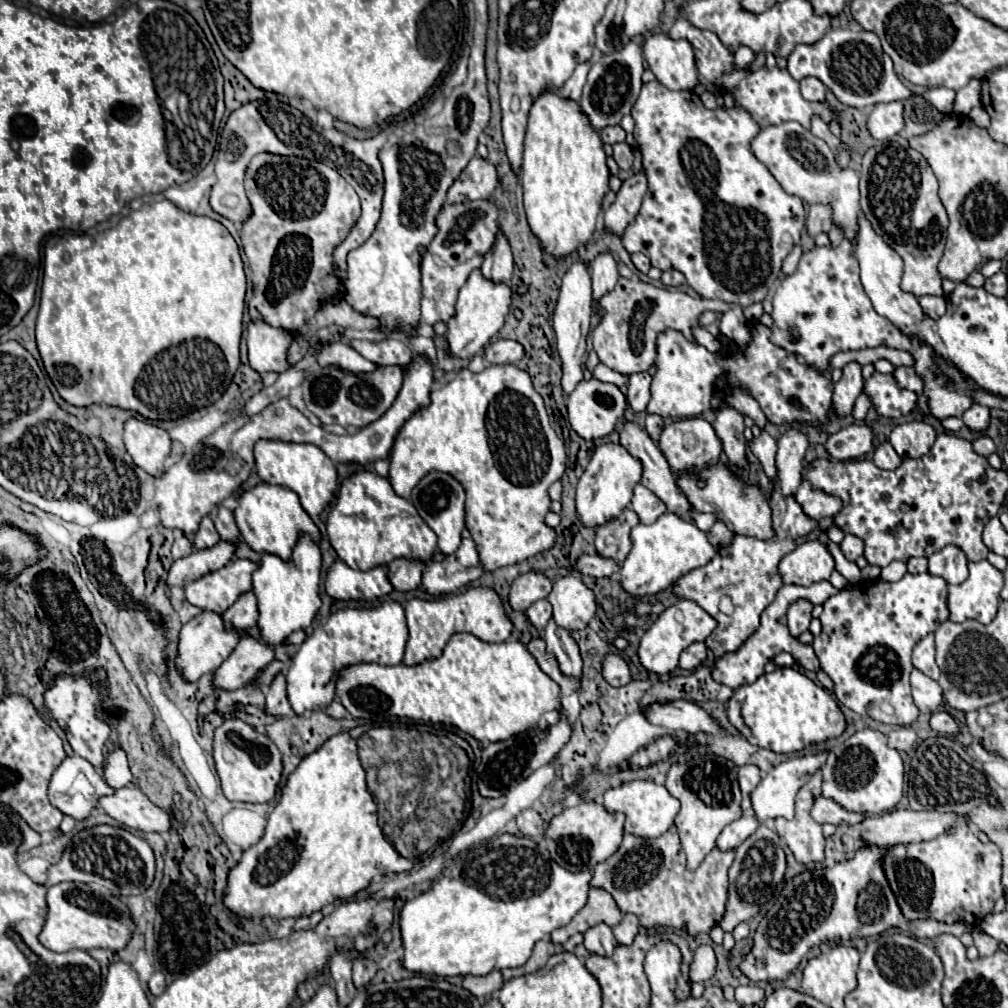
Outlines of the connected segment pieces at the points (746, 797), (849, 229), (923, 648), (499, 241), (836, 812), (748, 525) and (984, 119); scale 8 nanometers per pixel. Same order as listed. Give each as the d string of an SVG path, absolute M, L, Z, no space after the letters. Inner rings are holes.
M740 766L740 770L738 770L738 782L740 782L740 790L742 790L742 814L752 814L750 792L760 782L760 770L758 770L758 766Z
M784 122L778 126L762 128L760 134L752 140L752 152L788 194L802 198L810 206L828 204L832 208L832 224L842 230L844 238L850 240L852 246L856 246L858 218L862 214L858 204L860 178L854 170L840 168L836 164L836 156L824 140L816 138L798 122Z
M928 634L926 638L922 638L916 644L916 648L912 652L912 664L916 670L924 672L932 680L938 680L940 670L938 670L936 660L934 660L934 634Z
M502 230L500 234L496 234L496 242L492 250L484 254L484 262L480 268L482 268L482 274L494 282L510 282L514 264L512 264L512 252L510 252L508 238Z
M820 796L816 798L814 806L812 806L812 818L818 822L818 824L834 824L834 826L840 826L840 824L856 824L856 822L862 822L862 816L856 814L856 812L848 812L844 810L842 806L838 806L836 802Z
M714 464L708 470L696 472L696 476L684 474L684 478L676 480L678 486L686 492L688 500L698 508L698 512L712 512L716 520L724 522L726 528L734 534L754 536L760 540L772 538L772 520L770 520L770 504L764 492L756 486L746 486L726 464ZM698 480L704 480L706 486L700 488Z
M974 107L968 117L979 127L988 128L990 126L990 117L984 107Z

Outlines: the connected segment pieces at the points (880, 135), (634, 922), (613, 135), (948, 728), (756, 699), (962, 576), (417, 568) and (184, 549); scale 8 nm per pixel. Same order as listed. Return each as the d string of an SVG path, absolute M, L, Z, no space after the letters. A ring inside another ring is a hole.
M902 102L876 104L868 116L868 130L876 140L888 140L904 128L904 106Z
M624 914L622 922L612 928L618 946L630 946L638 934L638 918L634 914Z
M606 126L604 130L600 130L600 138L604 144L616 144L616 142L624 142L626 132L620 126Z
M944 710L932 714L932 718L930 718L930 728L936 730L938 734L942 734L942 736L956 736L956 734L960 734L958 722L956 722L948 712L944 712Z
M776 668L770 674L762 674L754 684L738 688L726 712L730 722L750 744L776 754L800 752L810 744L838 738L846 730L846 718L830 692L794 668Z
M944 546L942 550L928 556L928 572L942 576L948 584L960 584L968 578L968 560L958 546Z
M402 558L402 560L390 562L386 568L388 568L388 580L390 580L390 584L392 584L394 590L410 592L410 590L414 590L414 588L420 586L424 562L404 560Z
M182 536L182 538L178 538L178 540L174 542L174 546L172 546L172 558L174 558L174 560L184 558L184 556L188 556L192 550L194 550L194 546Z

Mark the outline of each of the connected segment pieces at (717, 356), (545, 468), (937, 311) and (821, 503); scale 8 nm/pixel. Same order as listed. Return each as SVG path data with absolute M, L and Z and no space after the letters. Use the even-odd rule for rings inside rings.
M764 324L750 326L750 342L738 352L710 352L704 346L684 338L678 330L662 330L656 338L656 372L650 386L648 414L666 418L694 418L710 406L718 378L726 378L728 388L748 392L760 404L768 422L780 426L814 426L820 428L832 420L832 380L804 366L796 354L780 350L770 342L770 328Z
M494 364L480 374L472 374L464 368L446 386L434 390L430 398L430 406L414 412L396 436L390 454L390 484L394 492L402 498L410 498L412 488L432 470L456 478L466 492L466 528L476 542L482 568L488 572L520 564L544 550L550 550L556 532L544 524L544 516L550 510L548 488L552 482L562 478L566 470L566 452L564 442L548 422L544 402L534 390L530 376L510 364Z
M920 296L918 302L920 302L922 310L930 318L940 318L946 312L946 298L940 298L940 296Z
M808 482L800 484L794 498L796 498L796 502L800 502L804 514L808 514L808 518L816 518L816 520L834 516L842 508L840 498L812 490L812 486Z

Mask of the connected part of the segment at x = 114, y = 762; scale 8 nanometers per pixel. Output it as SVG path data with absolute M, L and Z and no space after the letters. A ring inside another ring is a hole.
M114 748L112 754L106 756L106 766L104 766L104 780L108 782L106 778L106 768L108 768L108 778L114 778L112 780L112 788L122 788L126 780L132 782L132 774L130 774L130 768L128 768L128 760L126 760L126 754L122 748Z

